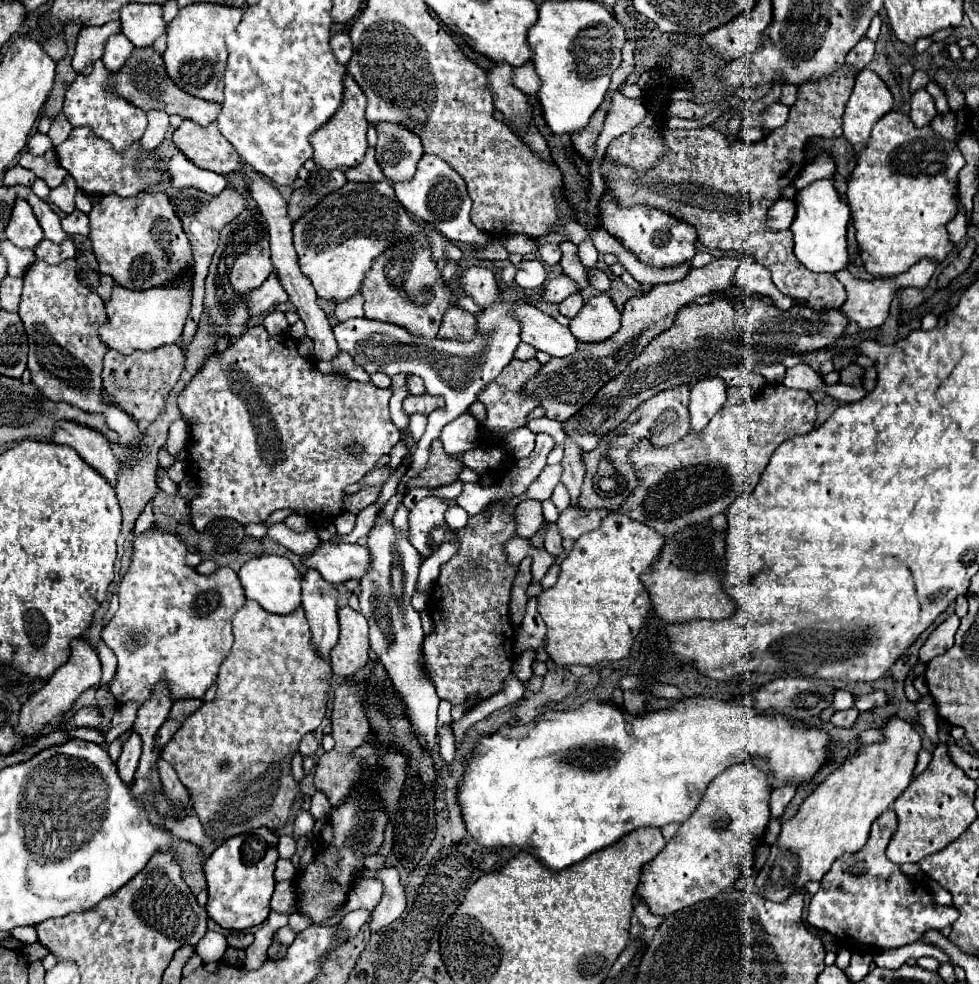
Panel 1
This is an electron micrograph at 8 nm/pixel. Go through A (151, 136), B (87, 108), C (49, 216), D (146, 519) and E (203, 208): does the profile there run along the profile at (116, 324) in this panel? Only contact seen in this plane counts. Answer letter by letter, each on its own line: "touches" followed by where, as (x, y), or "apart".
A: apart
B: apart
C: apart
D: apart
E: touches (190, 305)

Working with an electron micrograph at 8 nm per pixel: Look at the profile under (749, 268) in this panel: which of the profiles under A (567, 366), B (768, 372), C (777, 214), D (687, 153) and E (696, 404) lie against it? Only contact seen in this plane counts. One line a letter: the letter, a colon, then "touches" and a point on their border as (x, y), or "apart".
A: touches (735, 273)
B: apart
C: apart
D: touches (765, 268)
E: apart

